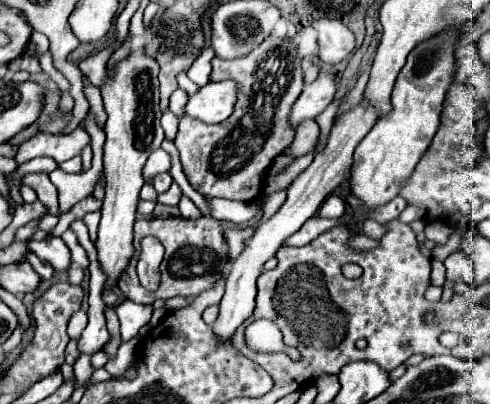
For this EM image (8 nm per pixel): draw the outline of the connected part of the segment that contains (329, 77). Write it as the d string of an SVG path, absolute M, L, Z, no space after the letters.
M321 71L313 83L305 85L303 93L295 101L291 111L291 125L297 127L297 123L301 123L307 117L315 119L335 99L335 93L337 93L335 75Z

